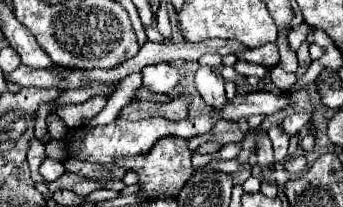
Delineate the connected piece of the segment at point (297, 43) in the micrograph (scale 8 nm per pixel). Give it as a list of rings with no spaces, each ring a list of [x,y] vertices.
[[[303,23],[303,25],[297,27],[295,31],[293,31],[293,29],[289,31],[289,37],[287,37],[287,39],[289,39],[289,49],[291,49],[291,51],[297,51],[297,49],[301,47],[301,43],[307,39],[307,31],[309,31],[309,29],[311,29],[311,27],[309,27],[307,23]]]

